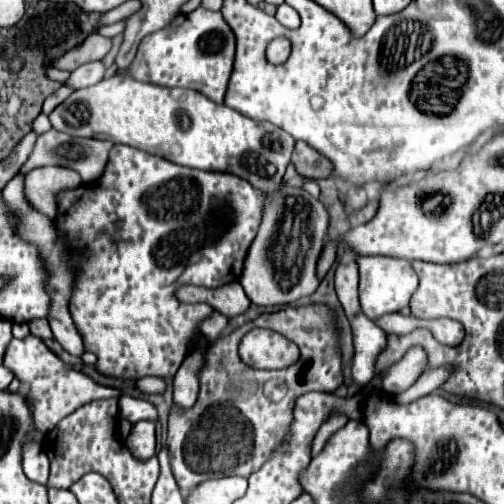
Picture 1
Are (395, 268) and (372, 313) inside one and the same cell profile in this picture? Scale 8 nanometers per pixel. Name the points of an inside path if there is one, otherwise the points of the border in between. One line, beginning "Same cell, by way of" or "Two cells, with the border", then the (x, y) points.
Same cell, by way of (371, 301), (368, 311)

